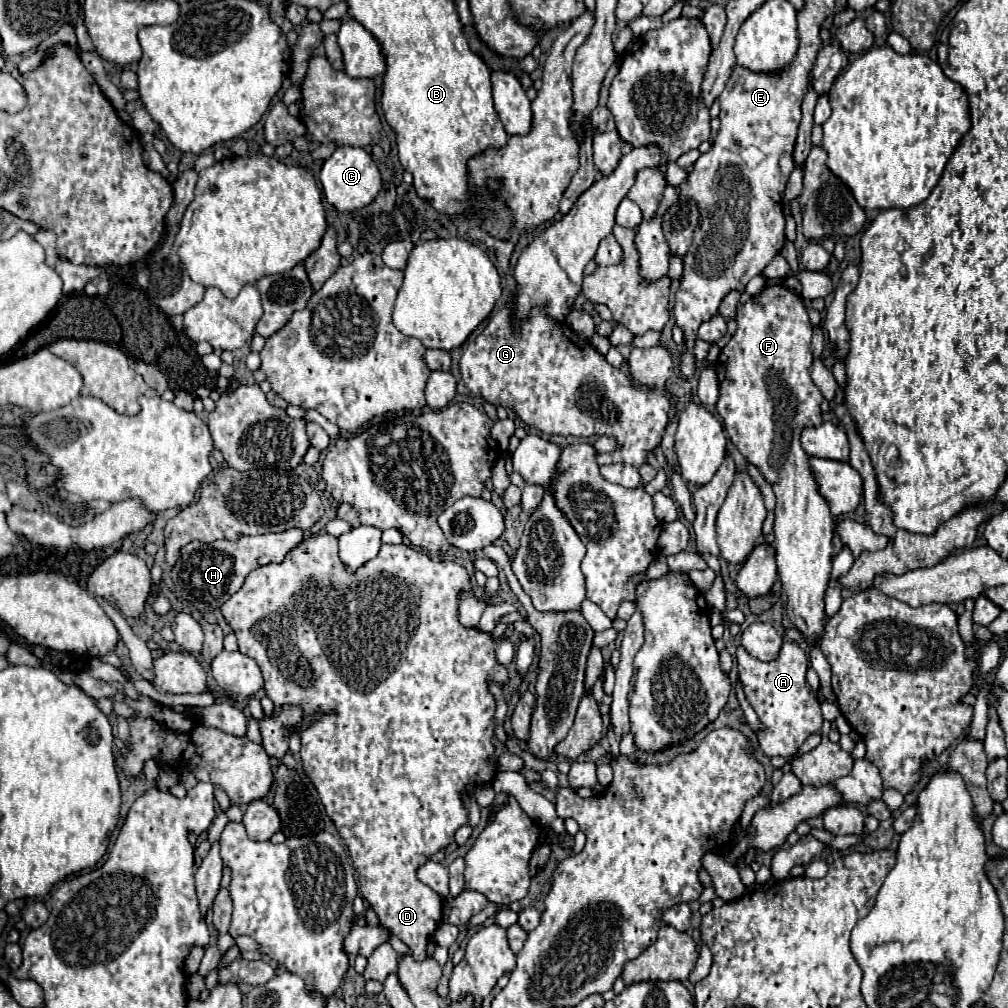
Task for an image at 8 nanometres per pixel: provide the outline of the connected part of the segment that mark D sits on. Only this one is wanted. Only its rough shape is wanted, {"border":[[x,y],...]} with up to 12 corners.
{"border":[[304,539],[220,607],[302,733],[362,897],[416,961],[416,879],[496,775],[470,581]]}

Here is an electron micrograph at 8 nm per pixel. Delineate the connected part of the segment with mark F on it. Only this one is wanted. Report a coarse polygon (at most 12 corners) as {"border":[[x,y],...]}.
{"border":[[766,287],[718,355],[716,411],[776,495],[788,617],[816,641],[834,519],[802,297]]}

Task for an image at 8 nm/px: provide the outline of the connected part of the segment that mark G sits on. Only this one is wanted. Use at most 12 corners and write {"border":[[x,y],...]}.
{"border":[[508,301],[464,385],[544,435],[616,441],[640,467],[670,401],[570,325]]}

